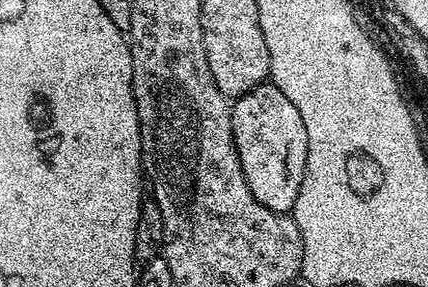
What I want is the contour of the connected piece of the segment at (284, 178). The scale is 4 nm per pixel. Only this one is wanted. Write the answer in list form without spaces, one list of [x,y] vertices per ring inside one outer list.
[[[259,86],[232,102],[232,131],[238,160],[254,200],[270,208],[270,212],[291,215],[298,188],[302,188],[308,155],[306,124],[302,124],[298,108],[286,100],[277,86]]]

